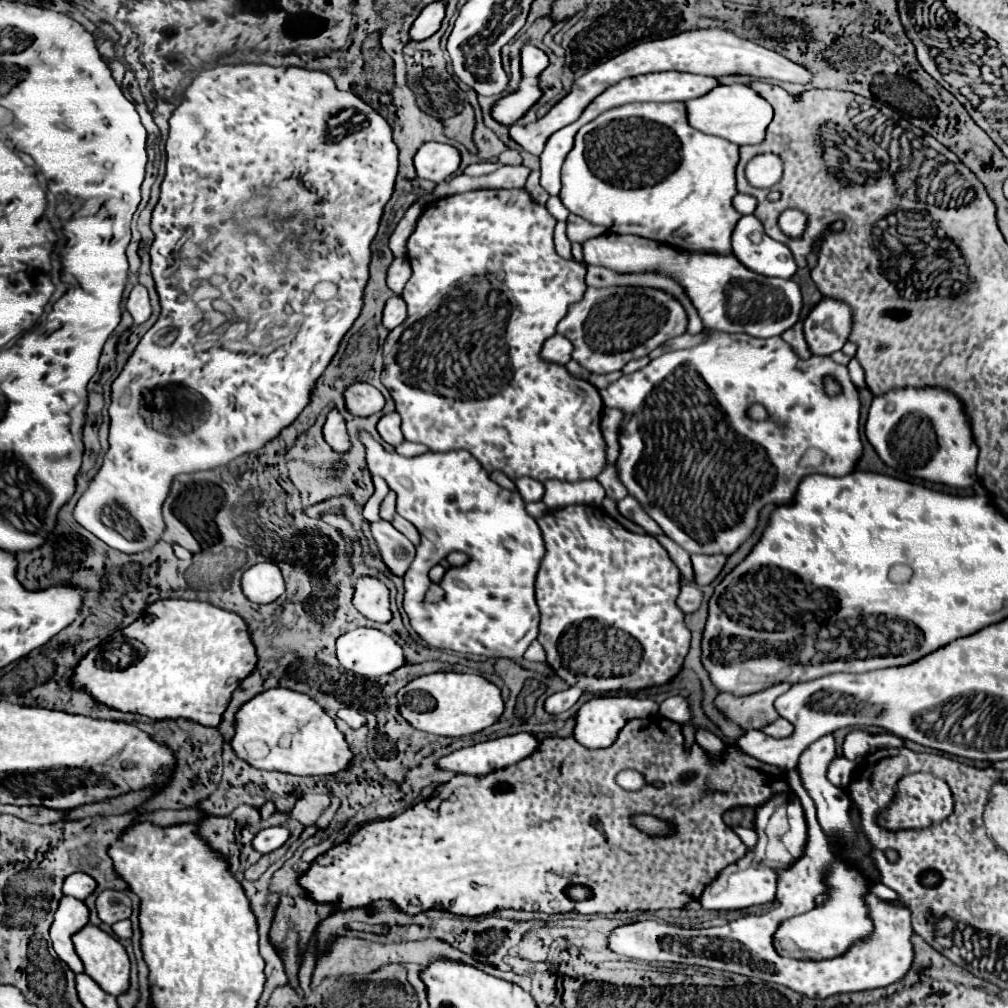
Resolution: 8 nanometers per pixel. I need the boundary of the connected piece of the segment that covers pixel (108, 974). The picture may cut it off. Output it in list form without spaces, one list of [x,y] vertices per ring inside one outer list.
[[[88,924],[88,928],[82,928],[82,932],[74,934],[74,946],[76,946],[78,956],[84,962],[84,972],[104,992],[108,992],[108,994],[112,994],[116,998],[120,994],[126,994],[128,992],[128,988],[130,988],[130,960],[128,960],[128,954],[124,950],[124,946],[114,936],[110,936],[104,930]]]

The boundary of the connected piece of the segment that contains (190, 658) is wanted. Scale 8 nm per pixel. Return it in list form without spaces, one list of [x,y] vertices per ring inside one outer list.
[[[158,600],[150,604],[136,622],[122,628],[114,636],[120,640],[138,640],[146,646],[146,652],[140,658],[140,650],[108,650],[108,638],[104,638],[78,662],[70,682],[98,704],[106,704],[108,708],[120,712],[148,716],[152,720],[190,718],[204,726],[218,726],[234,688],[256,666],[256,650],[248,636],[246,622],[240,620],[238,614],[230,614],[206,602]]]

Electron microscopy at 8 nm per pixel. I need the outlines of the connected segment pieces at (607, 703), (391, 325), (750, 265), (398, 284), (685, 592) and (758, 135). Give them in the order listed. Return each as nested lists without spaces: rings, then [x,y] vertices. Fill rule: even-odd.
[[[592,698],[588,700],[576,714],[576,726],[574,726],[574,738],[586,746],[586,748],[608,748],[616,742],[618,732],[624,728],[624,724],[630,718],[638,716],[654,716],[658,714],[658,704],[650,698]]]
[[[390,298],[384,306],[384,316],[382,316],[382,324],[388,330],[394,330],[398,324],[402,324],[406,320],[406,302],[402,298]]]
[[[742,216],[732,234],[734,256],[752,272],[774,278],[790,278],[796,272],[796,262],[786,244],[766,236],[762,222],[756,216]]]
[[[396,258],[390,264],[390,268],[388,268],[388,280],[386,280],[388,288],[394,290],[396,294],[400,294],[404,284],[408,282],[408,278],[410,278],[410,264],[408,264],[408,260],[406,258]]]
[[[682,586],[680,588],[676,604],[684,614],[694,612],[700,606],[700,602],[702,602],[702,592],[696,586]]]
[[[742,84],[716,86],[710,92],[706,92],[704,96],[692,98],[684,104],[686,104],[688,122],[692,128],[696,128],[704,134],[726,138],[738,146],[760,144],[764,140],[766,126],[772,120],[772,106],[764,98],[760,98],[754,90],[750,90],[748,86],[742,86]]]

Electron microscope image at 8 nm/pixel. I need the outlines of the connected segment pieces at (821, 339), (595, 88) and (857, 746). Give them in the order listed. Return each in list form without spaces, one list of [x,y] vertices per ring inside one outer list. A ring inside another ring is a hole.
[[[824,298],[804,320],[804,336],[814,356],[830,356],[842,350],[852,324],[850,306],[832,298]]]
[[[708,28],[708,30],[694,30],[694,32],[682,32],[678,36],[670,36],[666,40],[654,40],[654,42],[646,42],[646,44],[638,44],[638,48],[630,48],[618,56],[614,56],[612,60],[608,60],[606,64],[600,64],[598,68],[592,68],[590,72],[586,72],[582,78],[578,78],[572,86],[572,92],[562,98],[544,118],[526,124],[526,126],[514,126],[510,128],[510,136],[514,140],[520,142],[520,146],[528,146],[526,150],[532,154],[540,154],[544,150],[546,138],[550,138],[550,134],[554,134],[556,130],[560,130],[568,124],[572,124],[574,120],[578,120],[580,112],[596,98],[600,96],[604,90],[608,90],[610,86],[614,86],[616,82],[624,80],[624,78],[634,78],[634,76],[642,76],[642,74],[654,74],[654,72],[688,72],[688,74],[704,74],[704,76],[722,76],[722,74],[748,74],[752,78],[766,78],[766,80],[774,80],[774,82],[808,82],[810,74],[790,62],[788,58],[766,50],[750,40],[738,38],[732,32],[720,30],[720,28]]]
[[[854,730],[844,740],[844,758],[854,762],[854,758],[864,758],[878,748],[896,748],[902,744],[904,740],[894,734],[868,734],[864,730]]]

